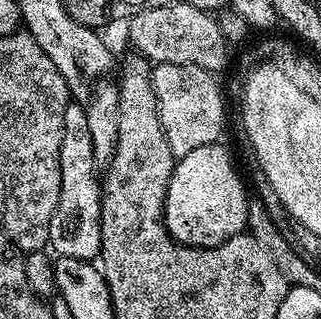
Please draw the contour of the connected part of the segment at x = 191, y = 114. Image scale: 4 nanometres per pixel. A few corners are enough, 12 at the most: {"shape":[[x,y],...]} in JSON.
{"shape":[[199,66],[152,69],[159,122],[180,158],[218,143],[225,96]]}

